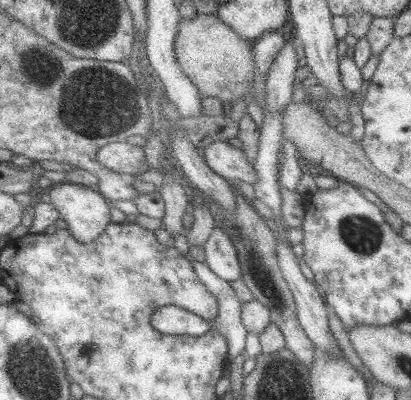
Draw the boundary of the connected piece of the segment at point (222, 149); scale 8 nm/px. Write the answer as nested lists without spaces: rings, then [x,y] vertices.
[[[219,140],[201,152],[209,168],[228,182],[243,181],[253,186],[257,185],[259,176],[255,174],[254,168],[240,148],[229,145],[227,141]]]

